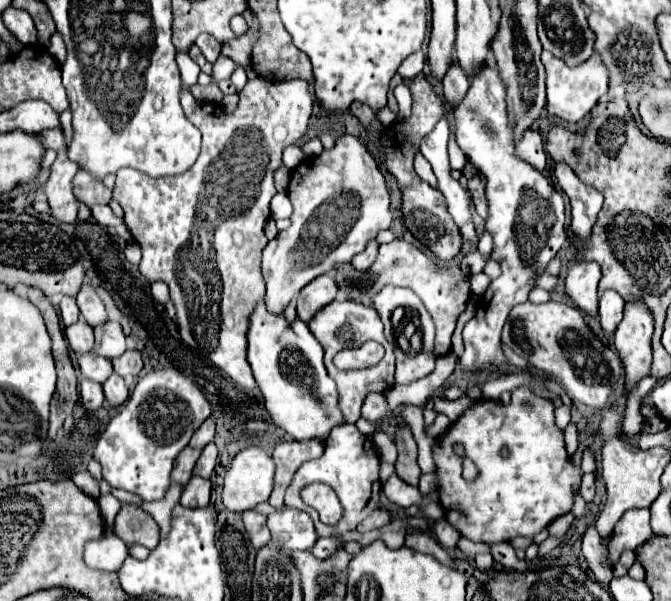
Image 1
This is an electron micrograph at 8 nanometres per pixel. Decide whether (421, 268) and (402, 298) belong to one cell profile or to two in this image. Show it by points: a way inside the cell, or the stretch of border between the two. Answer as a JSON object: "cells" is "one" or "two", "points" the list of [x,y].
{"cells":"two","points":[[369,300],[380,293],[386,285],[405,287],[414,291],[422,300],[424,307],[428,310],[434,322],[435,339],[433,352],[437,358]]}

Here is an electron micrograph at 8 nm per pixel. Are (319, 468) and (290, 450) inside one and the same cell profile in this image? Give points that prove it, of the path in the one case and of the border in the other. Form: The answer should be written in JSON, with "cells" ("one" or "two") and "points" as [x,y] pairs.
{"cells":"two","points":[[306,461],[311,461],[315,458],[320,458],[325,451],[324,443]]}

